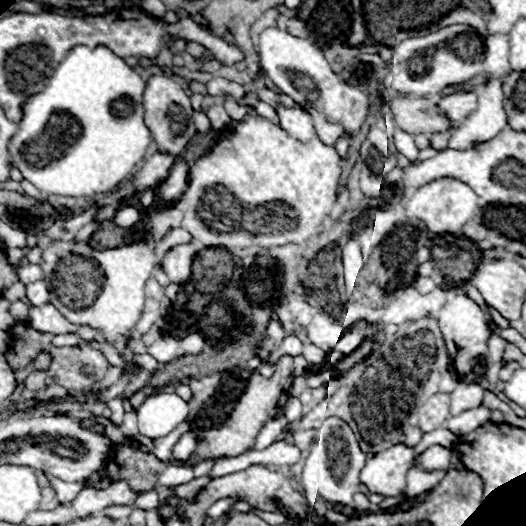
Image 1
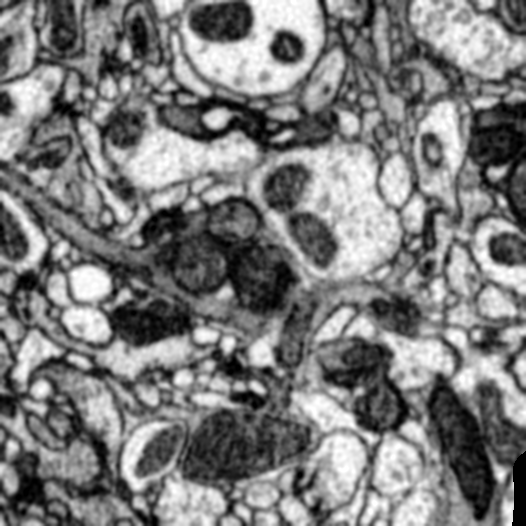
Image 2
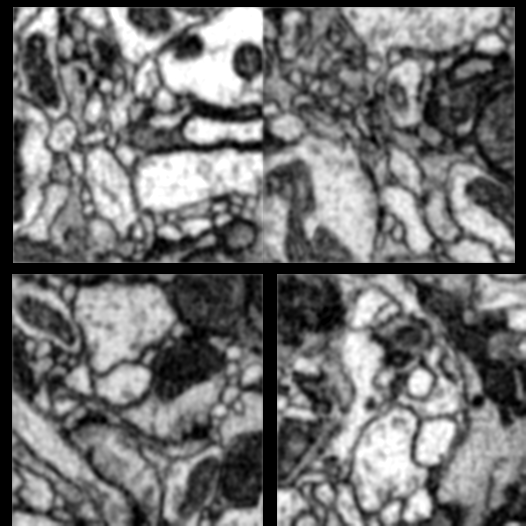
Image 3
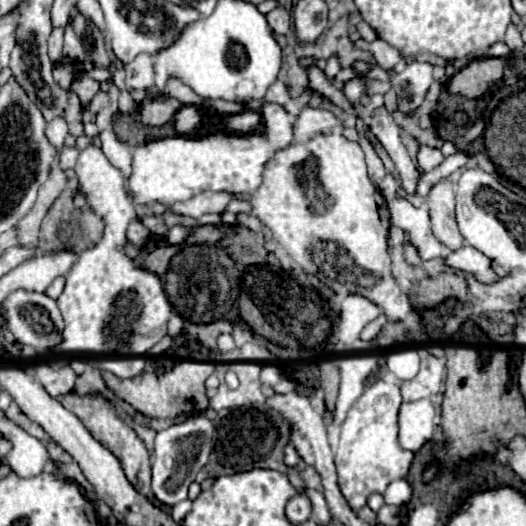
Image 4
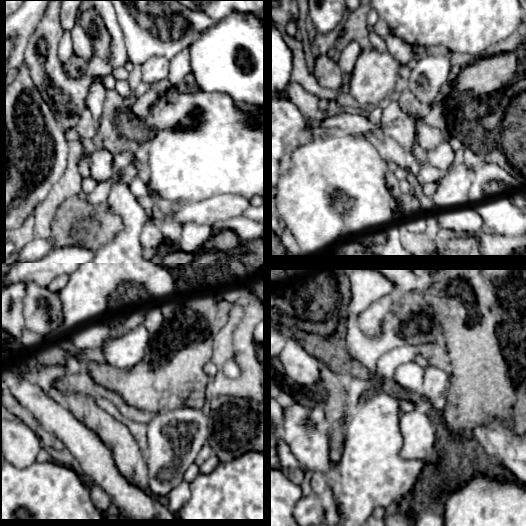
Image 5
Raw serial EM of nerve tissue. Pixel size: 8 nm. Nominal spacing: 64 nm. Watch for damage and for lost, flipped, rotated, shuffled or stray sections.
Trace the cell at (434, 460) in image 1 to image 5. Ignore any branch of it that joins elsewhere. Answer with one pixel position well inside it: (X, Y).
(309, 512)

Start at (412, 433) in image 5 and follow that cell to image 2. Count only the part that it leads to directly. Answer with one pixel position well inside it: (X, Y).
(398, 465)

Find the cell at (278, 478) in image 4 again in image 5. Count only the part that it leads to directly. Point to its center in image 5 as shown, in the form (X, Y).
(243, 507)

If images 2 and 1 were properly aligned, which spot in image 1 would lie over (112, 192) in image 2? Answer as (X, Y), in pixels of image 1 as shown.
(108, 337)

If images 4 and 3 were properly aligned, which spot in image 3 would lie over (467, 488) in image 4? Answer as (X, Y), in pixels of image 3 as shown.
(483, 503)

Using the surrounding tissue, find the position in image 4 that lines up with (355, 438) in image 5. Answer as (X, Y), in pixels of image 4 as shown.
(352, 428)

